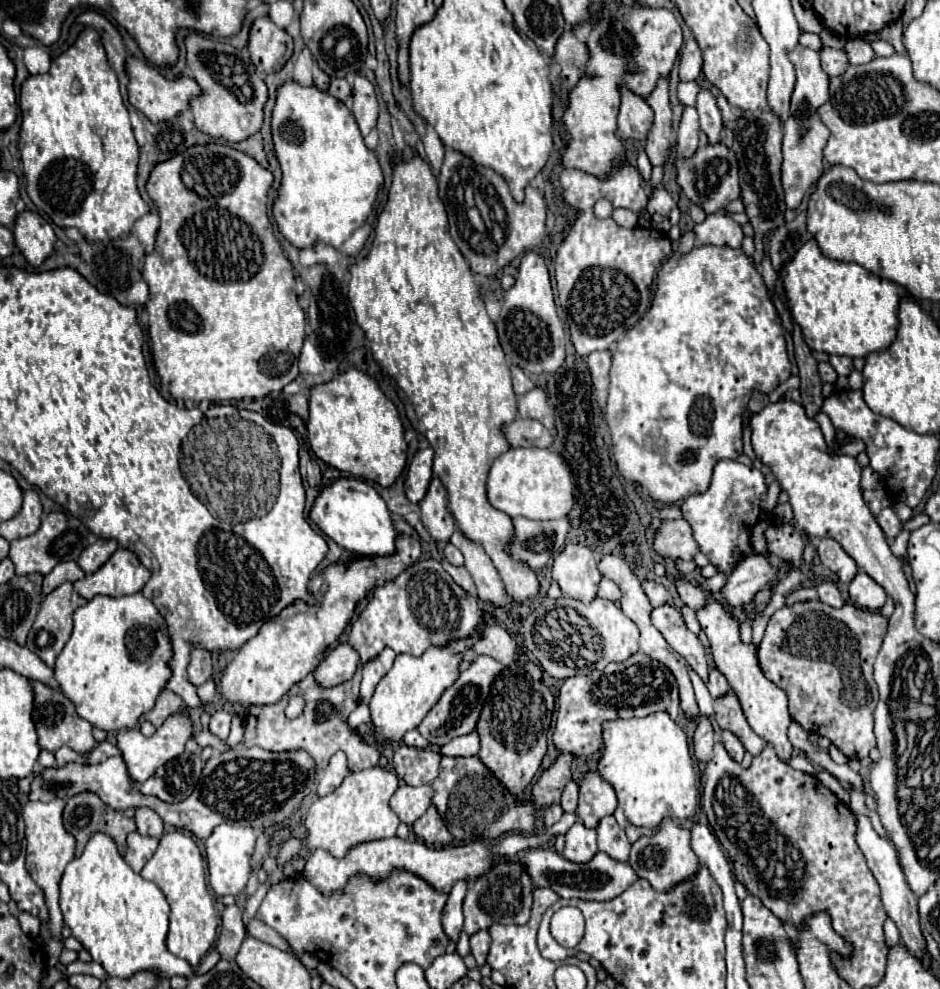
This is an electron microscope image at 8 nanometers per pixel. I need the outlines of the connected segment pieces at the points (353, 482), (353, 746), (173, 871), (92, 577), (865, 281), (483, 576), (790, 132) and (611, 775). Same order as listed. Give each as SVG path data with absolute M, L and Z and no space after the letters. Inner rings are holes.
M340 478L332 486L322 488L312 508L312 520L340 548L346 548L358 556L392 556L396 552L394 542L398 532L386 502L368 482L360 478Z
M360 670L358 674L344 682L338 684L334 688L322 688L312 674L308 674L304 680L300 680L296 686L290 688L290 692L276 704L270 706L254 706L248 712L246 718L246 736L244 736L244 744L246 746L260 746L264 750L270 752L286 752L286 750L306 750L314 762L318 770L324 770L330 756L338 750L342 750L348 756L348 766L350 770L358 772L364 768L372 768L378 766L378 758L380 758L380 750L372 748L370 744L366 744L360 736L356 736L348 726L346 726L346 718L348 714L356 708L358 704L358 688L360 688ZM294 694L302 694L306 700L306 710L304 714L300 714L294 720L288 720L284 716L284 708L290 700L290 696Z
M180 830L168 832L162 836L156 854L146 862L140 876L144 880L158 884L170 904L170 932L166 940L170 952L184 958L192 968L198 968L200 960L208 954L208 950L216 942L216 928L218 928L214 902L204 882L204 862L200 848L188 834Z
M116 550L100 570L78 580L74 592L86 600L92 600L98 594L118 598L140 592L148 578L148 568L144 568L130 550Z
M816 240L806 242L782 270L788 306L800 324L806 344L812 350L864 358L870 352L884 352L896 338L898 304L912 294L886 278L850 262L838 262L822 254Z
M454 532L450 542L464 554L466 558L466 570L470 572L472 580L476 582L478 588L478 598L482 602L488 602L496 608L506 608L508 606L508 596L504 590L504 584L492 564L492 560L486 556L486 552L476 544L470 542L462 536L462 532Z
M796 46L790 52L790 62L794 64L796 70L796 86L792 92L792 106L790 106L790 116L784 124L784 140L782 140L782 188L784 188L784 202L790 210L796 210L804 198L804 194L818 182L820 174L824 172L822 166L822 150L826 146L826 140L830 136L828 128L822 124L818 116L818 108L830 100L828 84L830 78L826 72L820 68L820 54L806 48L806 46Z
M666 712L606 722L598 774L612 784L628 822L638 828L658 830L662 820L692 818L698 808L696 772L688 750L688 738Z

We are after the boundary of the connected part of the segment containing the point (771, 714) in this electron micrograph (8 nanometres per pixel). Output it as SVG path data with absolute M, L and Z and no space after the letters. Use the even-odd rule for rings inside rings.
M708 600L706 608L698 610L696 616L698 616L698 622L700 622L702 630L706 632L708 640L710 640L710 650L712 650L714 664L726 676L730 688L736 692L750 728L760 738L764 738L768 744L774 746L774 750L776 750L776 754L782 762L790 762L794 748L792 748L792 744L786 736L786 730L792 722L792 718L788 714L786 692L780 690L778 686L774 686L770 680L766 680L766 676L760 670L754 644L742 644L740 624L720 600Z

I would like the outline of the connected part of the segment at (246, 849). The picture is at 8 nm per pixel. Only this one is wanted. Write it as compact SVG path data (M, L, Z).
M220 824L212 836L206 840L206 858L208 858L208 872L210 872L210 886L218 898L230 894L238 896L250 878L252 864L250 858L256 848L256 834L252 828L242 828L234 824Z

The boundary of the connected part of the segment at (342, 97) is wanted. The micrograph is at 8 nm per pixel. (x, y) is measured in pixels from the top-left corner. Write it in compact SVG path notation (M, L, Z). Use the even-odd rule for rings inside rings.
M332 78L328 94L334 96L336 100L340 100L340 102L346 102L352 96L352 88L350 88L350 84L344 78Z

